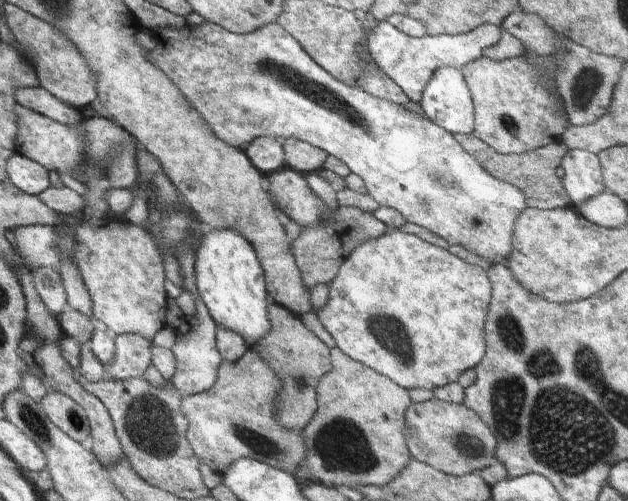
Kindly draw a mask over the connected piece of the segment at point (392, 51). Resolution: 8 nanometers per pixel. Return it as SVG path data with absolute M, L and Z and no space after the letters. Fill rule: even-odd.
M386 20L377 21L368 32L368 52L372 60L391 80L398 84L409 101L420 104L423 91L434 72L441 67L461 68L464 64L483 56L487 47L501 40L500 27L485 23L468 33L458 35L425 35L421 38L407 36Z

